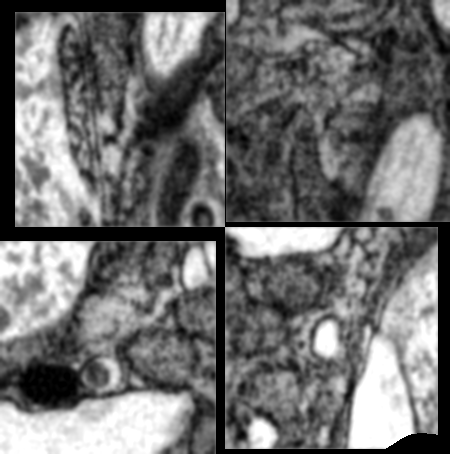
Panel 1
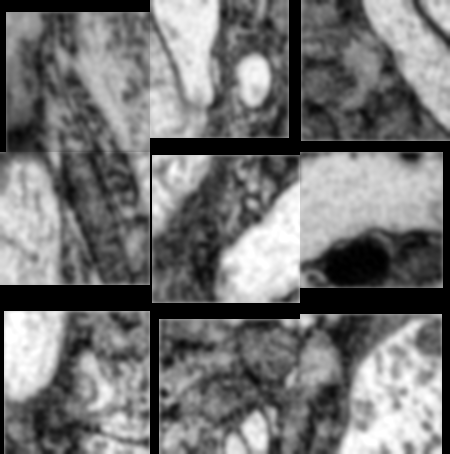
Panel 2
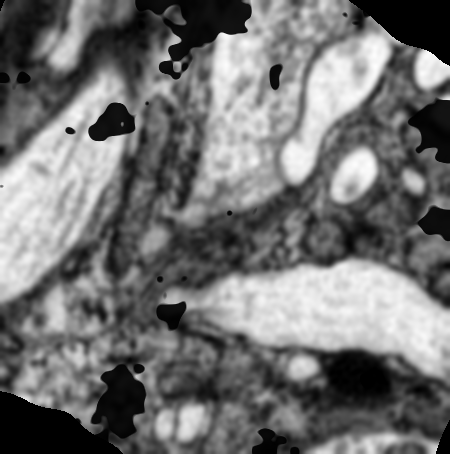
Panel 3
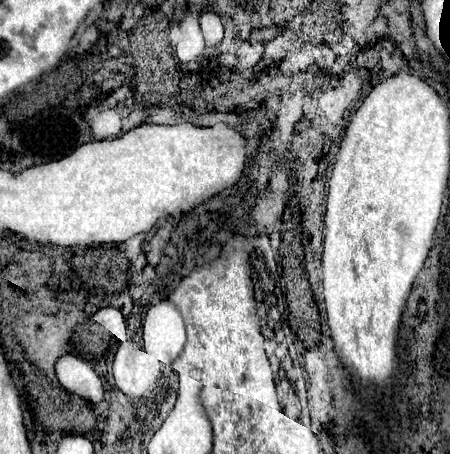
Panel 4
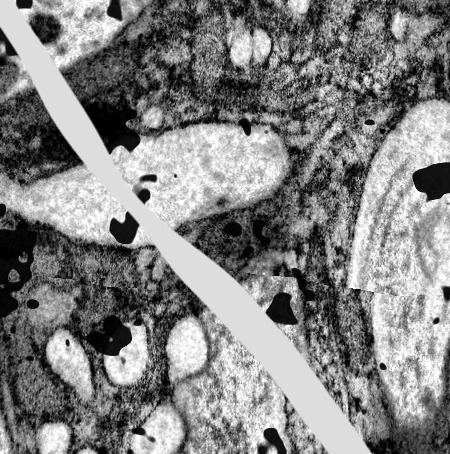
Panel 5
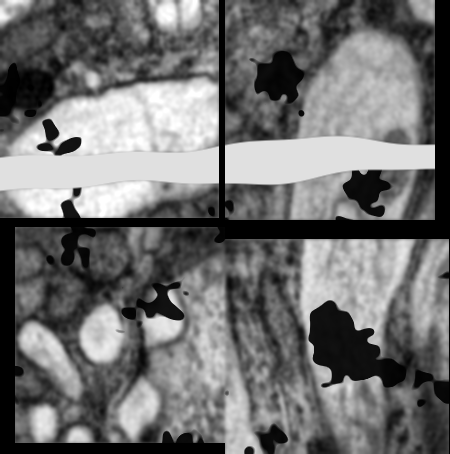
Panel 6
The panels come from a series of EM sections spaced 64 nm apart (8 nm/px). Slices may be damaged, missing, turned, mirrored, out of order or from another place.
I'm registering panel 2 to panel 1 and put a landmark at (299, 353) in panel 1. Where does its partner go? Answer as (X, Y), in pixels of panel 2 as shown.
(280, 60)

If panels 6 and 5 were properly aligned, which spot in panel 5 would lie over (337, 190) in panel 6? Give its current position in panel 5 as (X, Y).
(399, 221)

